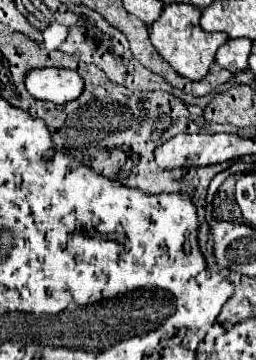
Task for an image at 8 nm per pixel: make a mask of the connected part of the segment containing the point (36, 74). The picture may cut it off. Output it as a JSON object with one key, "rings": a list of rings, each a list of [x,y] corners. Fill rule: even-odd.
{"rings":[[[35,68],[25,78],[27,92],[33,98],[53,104],[65,104],[83,92],[83,80],[75,70],[67,68]]]}

